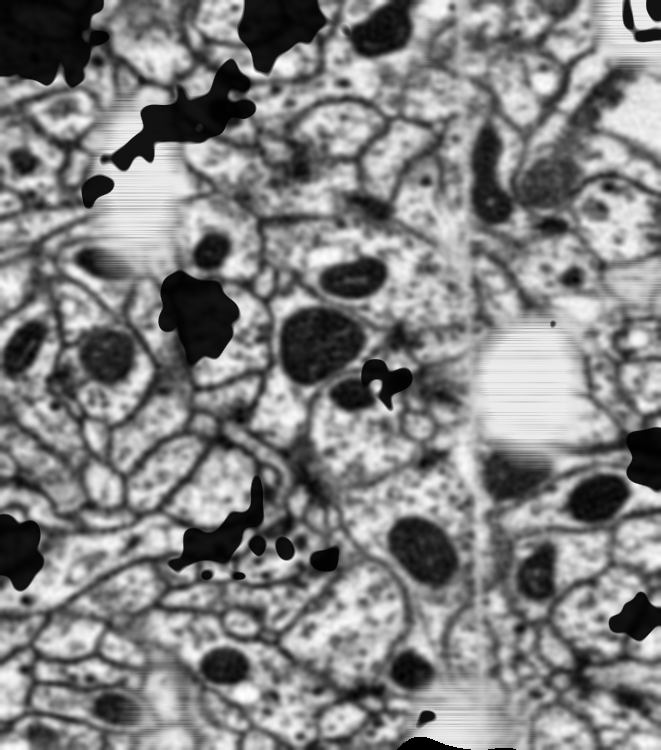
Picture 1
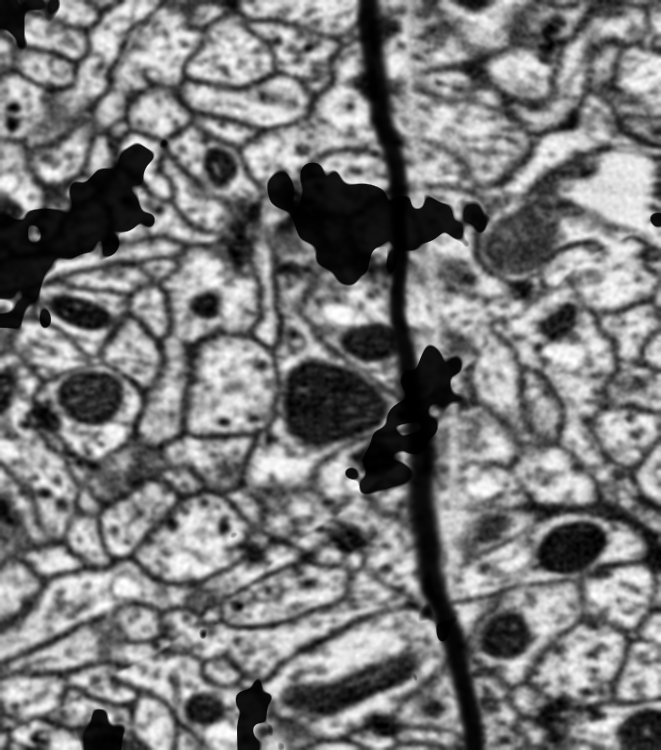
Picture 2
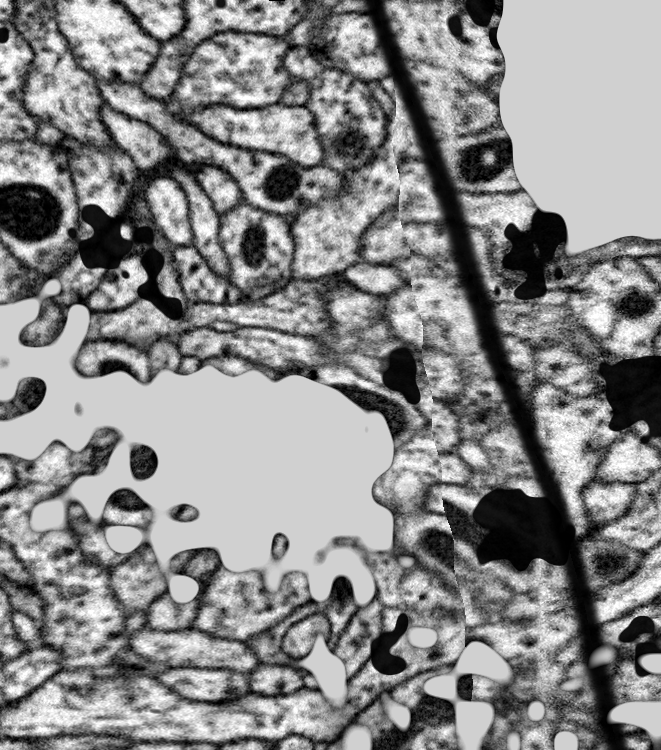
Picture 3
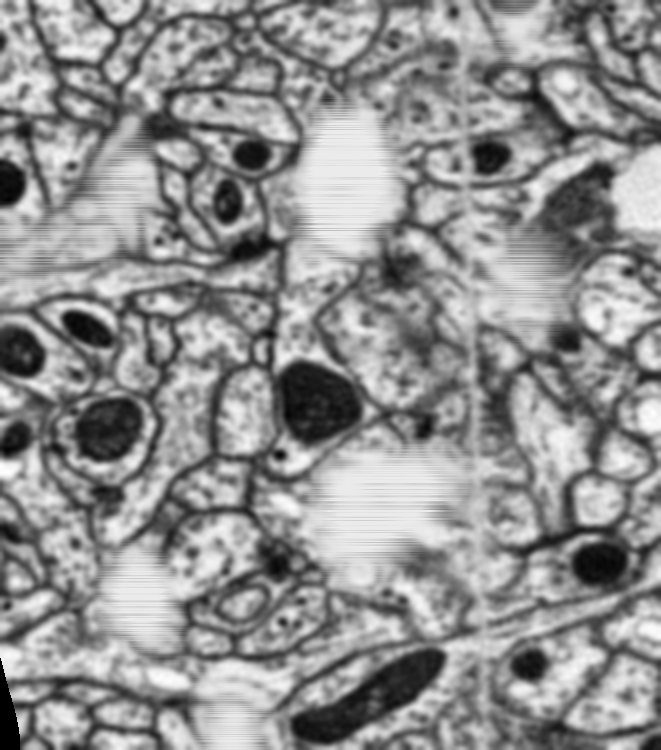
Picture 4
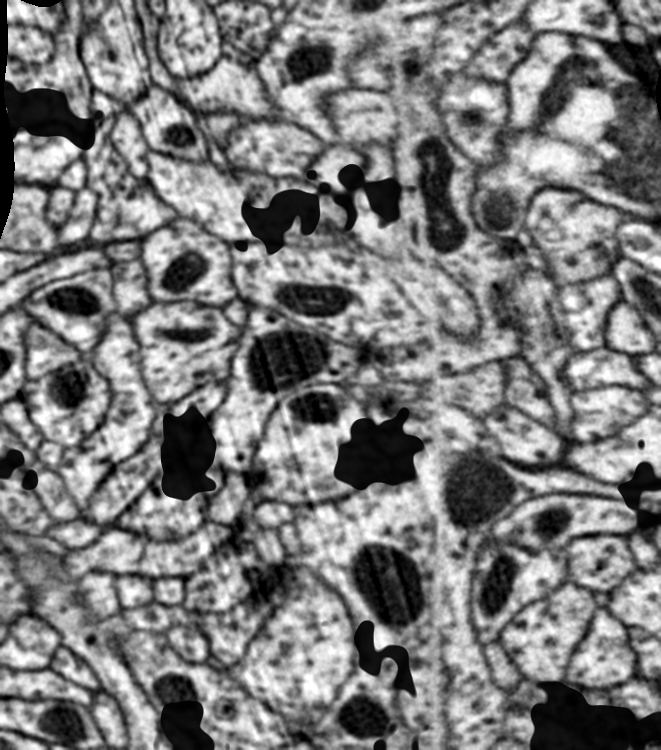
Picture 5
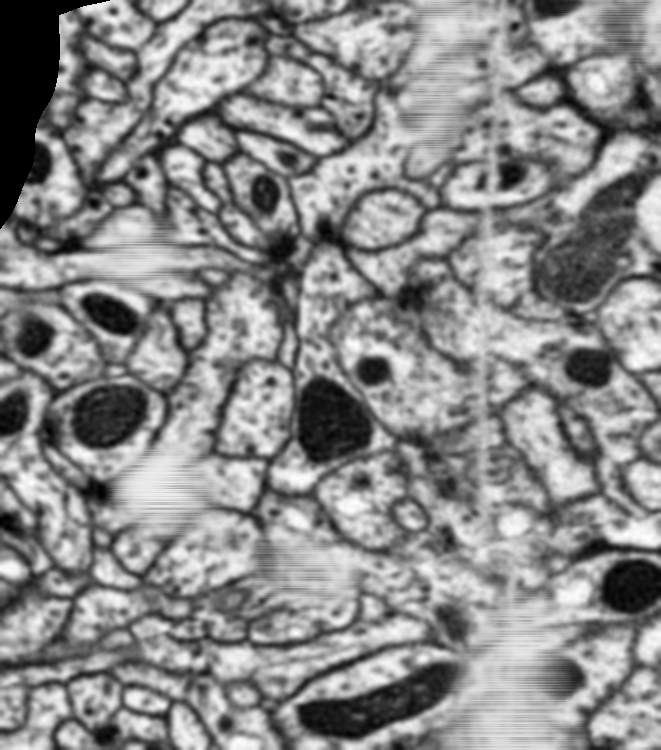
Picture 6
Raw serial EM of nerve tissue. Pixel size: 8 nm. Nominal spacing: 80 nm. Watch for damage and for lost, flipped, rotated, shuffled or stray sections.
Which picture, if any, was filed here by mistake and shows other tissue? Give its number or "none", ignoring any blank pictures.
none

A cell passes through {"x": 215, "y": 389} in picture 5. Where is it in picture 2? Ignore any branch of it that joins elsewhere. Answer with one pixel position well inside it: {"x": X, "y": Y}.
{"x": 218, "y": 461}

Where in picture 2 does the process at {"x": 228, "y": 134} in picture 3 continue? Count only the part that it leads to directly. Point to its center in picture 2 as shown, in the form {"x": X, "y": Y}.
{"x": 277, "y": 101}

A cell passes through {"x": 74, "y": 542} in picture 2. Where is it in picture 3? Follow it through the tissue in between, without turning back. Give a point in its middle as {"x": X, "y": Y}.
{"x": 185, "y": 648}

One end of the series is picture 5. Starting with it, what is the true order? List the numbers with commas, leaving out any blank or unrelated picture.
5, 1, 2, 6, 4, 3

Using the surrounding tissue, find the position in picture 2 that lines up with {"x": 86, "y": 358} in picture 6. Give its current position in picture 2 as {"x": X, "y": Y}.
{"x": 58, "y": 349}

